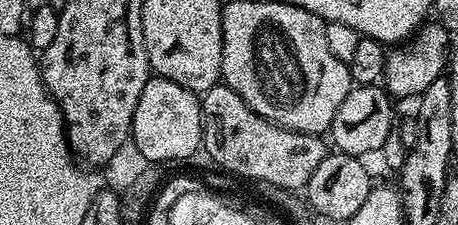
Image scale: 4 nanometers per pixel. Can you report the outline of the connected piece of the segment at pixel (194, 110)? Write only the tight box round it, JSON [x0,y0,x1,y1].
[131,75,202,163]

